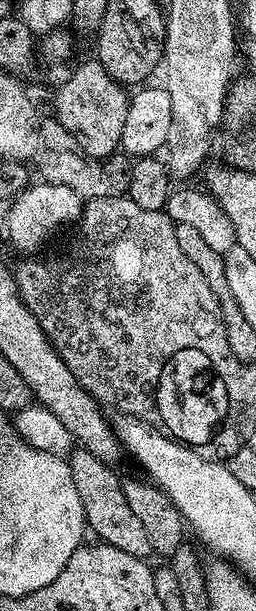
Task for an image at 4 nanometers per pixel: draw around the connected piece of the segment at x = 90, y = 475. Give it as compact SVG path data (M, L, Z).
M96 459L88 462L89 469L84 469L81 465L72 466L73 482L75 491L81 500L81 506L85 512L86 526L91 530L98 542L119 547L127 551L131 556L140 558L141 552L147 549L147 538L143 527L142 518L137 517L134 506L125 498L122 478L117 478L115 474L108 473L106 462Z

